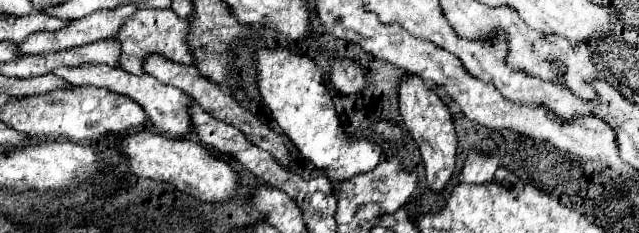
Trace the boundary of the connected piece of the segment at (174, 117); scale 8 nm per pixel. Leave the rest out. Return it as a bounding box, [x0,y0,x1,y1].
[53,65,193,135]

